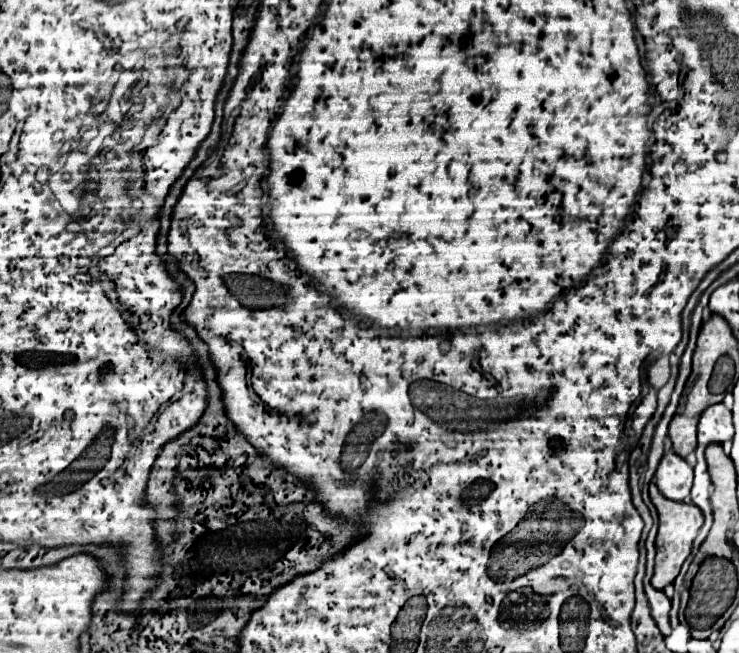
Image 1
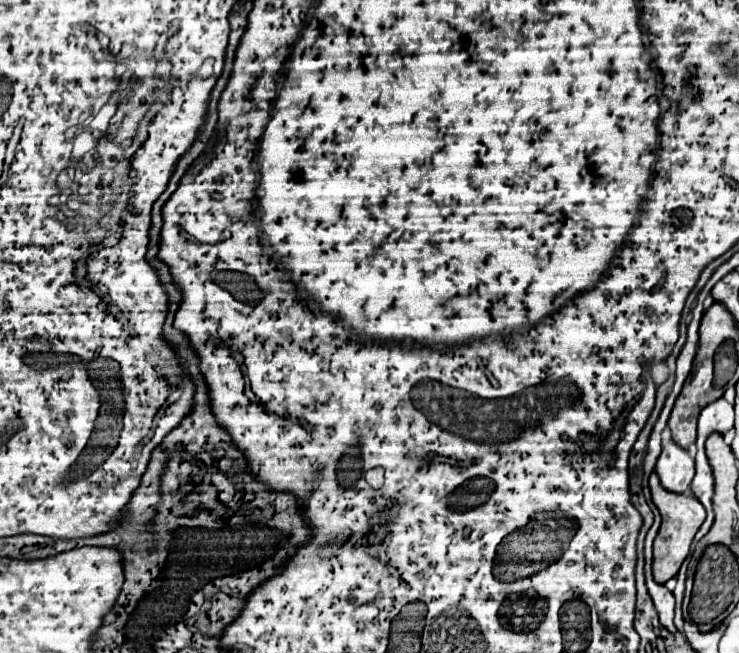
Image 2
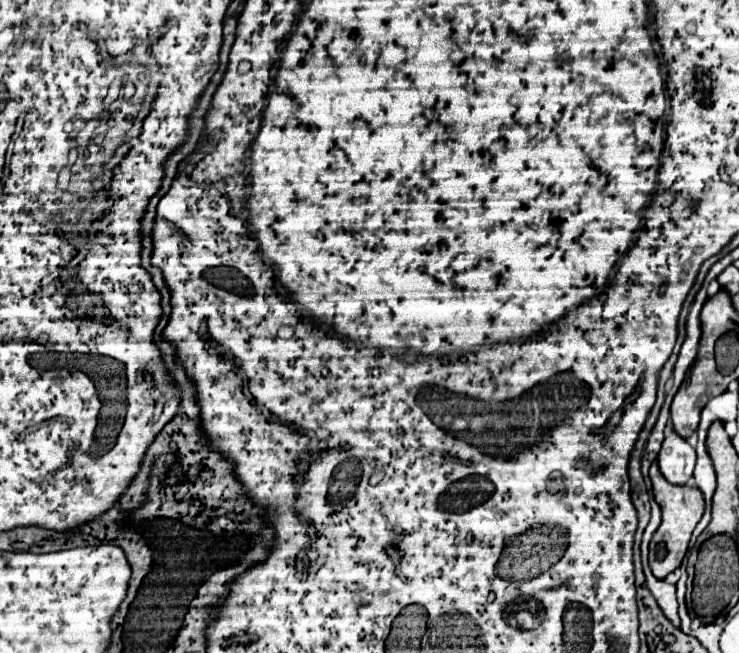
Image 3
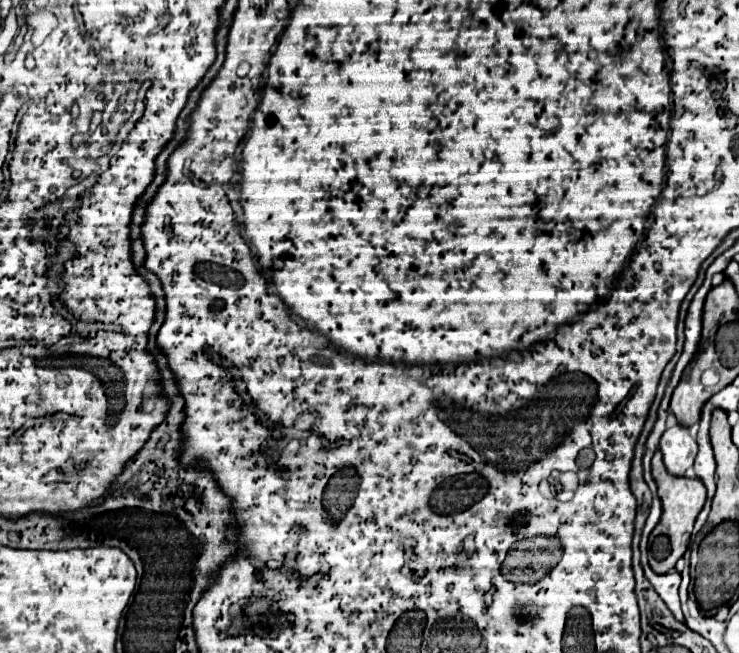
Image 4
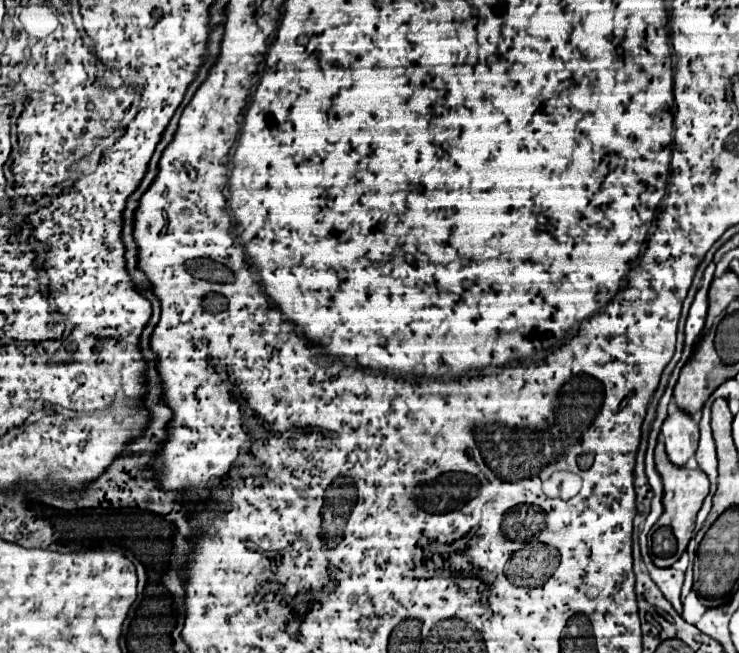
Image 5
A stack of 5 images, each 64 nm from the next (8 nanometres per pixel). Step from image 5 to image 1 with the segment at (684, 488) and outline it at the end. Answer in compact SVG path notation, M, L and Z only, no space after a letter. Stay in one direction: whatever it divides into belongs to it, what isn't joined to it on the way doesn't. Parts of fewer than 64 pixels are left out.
M650 484L650 500L656 506L658 520L660 520L658 536L656 536L656 570L652 576L652 586L656 590L664 590L668 584L674 582L684 560L692 552L692 542L702 526L702 512L696 506L688 506L686 502L670 502L658 492L656 484Z

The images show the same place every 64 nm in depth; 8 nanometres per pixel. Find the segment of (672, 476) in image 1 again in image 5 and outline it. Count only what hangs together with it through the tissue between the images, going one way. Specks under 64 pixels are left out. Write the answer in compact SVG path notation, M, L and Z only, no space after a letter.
M676 408L674 414L670 414L662 426L668 460L674 466L686 466L688 460L696 454L698 436L700 432L694 418Z

